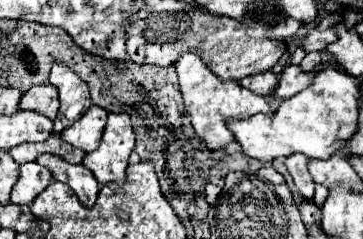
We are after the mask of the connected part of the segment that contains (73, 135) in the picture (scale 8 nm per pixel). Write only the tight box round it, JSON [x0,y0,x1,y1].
[60,105,108,153]

